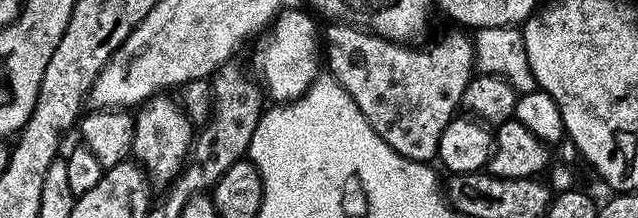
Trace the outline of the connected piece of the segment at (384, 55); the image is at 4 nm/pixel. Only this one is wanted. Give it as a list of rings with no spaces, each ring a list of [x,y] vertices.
[[[334,22],[329,27],[324,32],[324,60],[330,63],[329,75],[335,76],[340,86],[344,86],[360,114],[364,114],[368,126],[372,126],[372,130],[376,130],[396,154],[421,164],[433,161],[438,154],[440,134],[444,134],[448,122],[455,119],[457,112],[454,111],[459,111],[464,90],[475,75],[474,40],[469,35],[466,37],[465,31],[450,32],[440,37],[431,48],[422,48],[396,44],[352,24]]]

